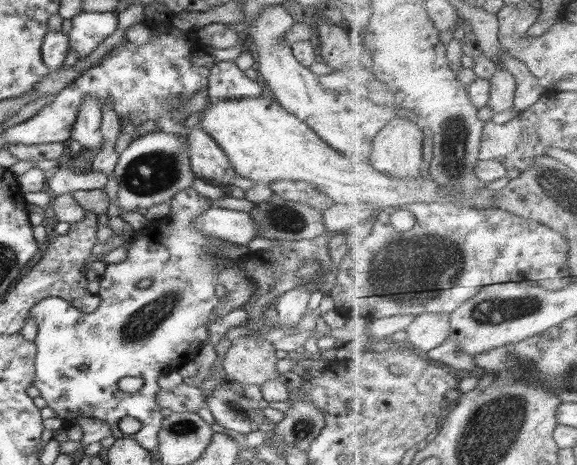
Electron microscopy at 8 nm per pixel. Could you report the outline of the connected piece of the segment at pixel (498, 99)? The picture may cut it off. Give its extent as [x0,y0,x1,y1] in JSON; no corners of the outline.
[489,68,519,113]

